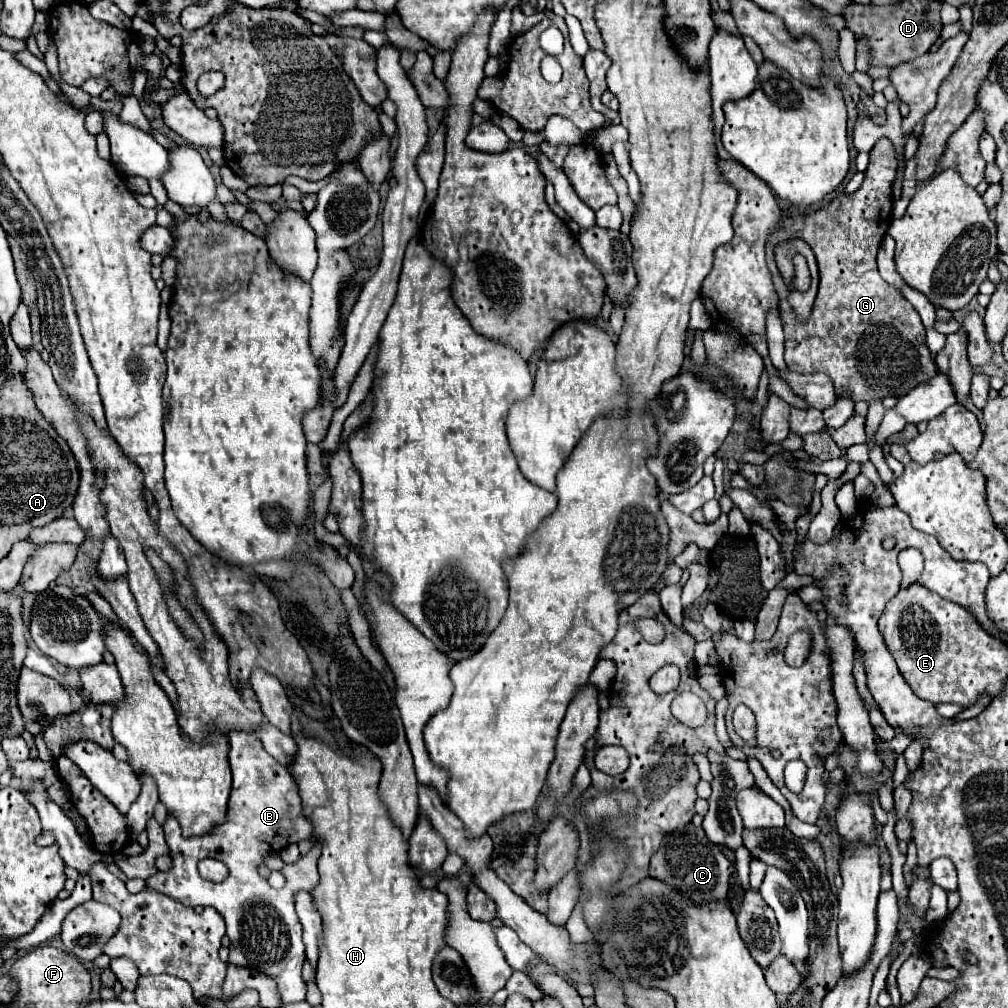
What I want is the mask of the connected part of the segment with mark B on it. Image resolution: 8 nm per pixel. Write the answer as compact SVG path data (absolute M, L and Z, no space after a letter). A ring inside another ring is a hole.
M233 731L229 734L229 744L232 788L225 821L211 829L211 833L205 833L205 837L185 839L179 833L179 821L169 813L163 823L163 831L173 865L169 871L151 875L145 883L181 905L197 903L203 907L215 907L227 923L227 937L231 939L229 963L249 967L277 979L283 1003L303 1001L307 993L307 985L301 979L305 945L301 941L301 923L295 913L293 895L299 889L311 891L317 885L321 845L315 844L297 863L283 867L283 877L287 881L285 889L273 889L259 875L259 865L269 851L273 851L271 843L295 843L303 837L311 837L313 829L301 813L301 799L289 769L283 769L283 765L279 765L279 761L275 761L251 733ZM205 857L223 861L229 869L229 877L221 883L205 881L197 871L197 863Z

